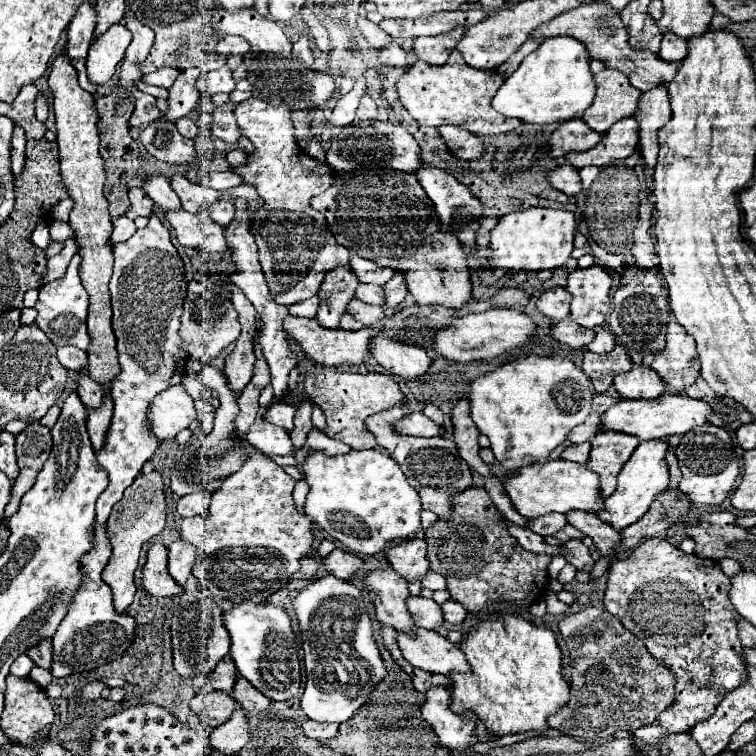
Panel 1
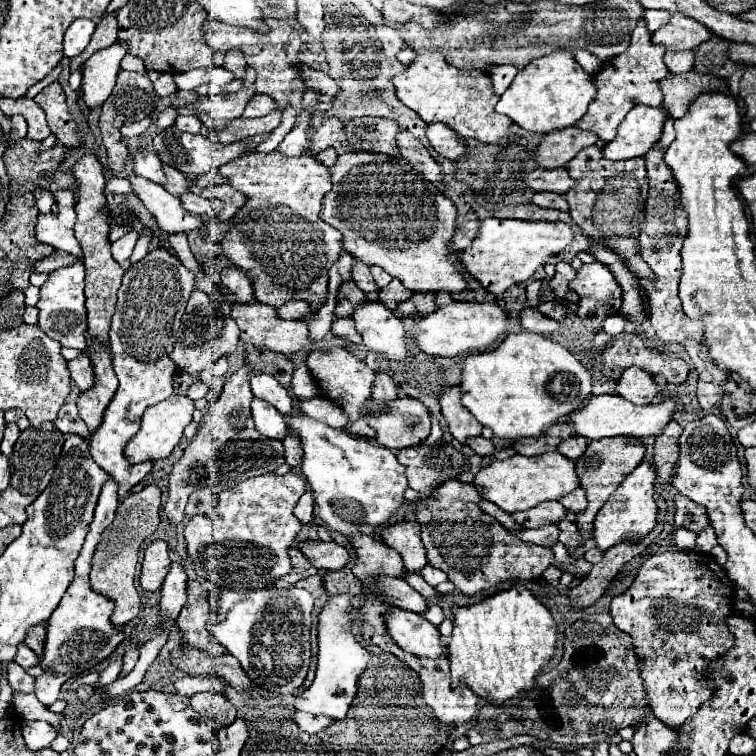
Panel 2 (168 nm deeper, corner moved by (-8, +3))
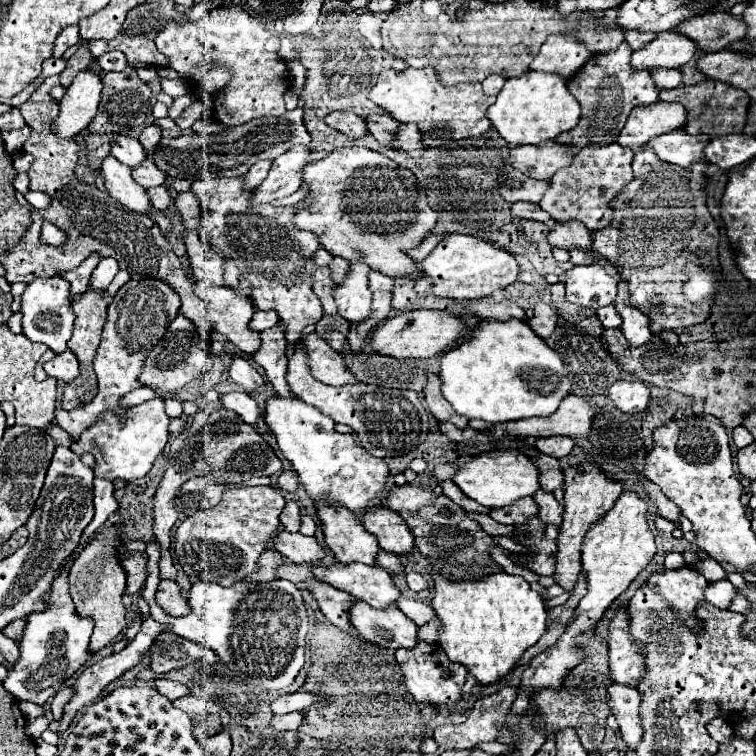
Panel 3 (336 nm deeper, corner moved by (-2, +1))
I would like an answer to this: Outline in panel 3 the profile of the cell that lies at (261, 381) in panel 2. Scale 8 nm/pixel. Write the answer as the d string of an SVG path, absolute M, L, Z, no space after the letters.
M234 356L232 358L232 364L228 368L228 374L230 374L230 378L236 384L244 386L246 392L252 392L252 390L256 390L256 388L260 388L264 384L262 376L256 372L256 368L244 356Z

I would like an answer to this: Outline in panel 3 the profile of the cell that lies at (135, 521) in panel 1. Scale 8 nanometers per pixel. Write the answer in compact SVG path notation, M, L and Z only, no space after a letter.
M128 526L102 528L70 566L68 584L70 584L70 596L78 610L78 616L86 616L94 620L94 632L90 638L90 654L96 654L108 644L112 644L112 640L126 628L126 608L122 604L126 574L124 574L124 568L118 564L116 550L114 550L122 542L126 528Z

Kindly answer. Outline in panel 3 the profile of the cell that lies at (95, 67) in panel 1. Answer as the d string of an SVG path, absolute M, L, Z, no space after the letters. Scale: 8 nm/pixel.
M82 70L60 100L60 114L52 126L52 132L60 138L78 136L98 112L100 90L100 76L94 76L90 70Z

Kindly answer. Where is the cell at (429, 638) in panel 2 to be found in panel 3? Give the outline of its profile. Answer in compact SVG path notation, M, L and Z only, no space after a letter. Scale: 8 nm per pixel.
M352 600L348 618L356 636L364 642L390 650L414 648L418 644L418 626L394 604L390 608L372 608L362 600Z

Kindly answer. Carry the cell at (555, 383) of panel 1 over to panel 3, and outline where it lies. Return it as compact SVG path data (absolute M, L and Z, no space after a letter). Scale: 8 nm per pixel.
M482 320L464 344L442 354L438 378L444 398L458 414L466 418L482 418L488 424L520 420L526 416L550 416L560 406L562 398L570 394L570 380L564 374L560 356L522 320Z

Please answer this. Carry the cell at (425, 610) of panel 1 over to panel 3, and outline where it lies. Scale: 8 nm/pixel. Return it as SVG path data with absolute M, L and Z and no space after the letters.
M332 562L312 564L310 570L318 582L326 582L338 590L344 590L374 608L390 606L400 596L400 590L394 586L390 574L382 566L368 566L360 562Z

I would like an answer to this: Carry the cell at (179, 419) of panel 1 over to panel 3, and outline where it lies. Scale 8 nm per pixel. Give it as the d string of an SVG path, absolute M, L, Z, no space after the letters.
M160 398L142 402L140 406L134 406L126 412L126 420L122 424L122 418L114 412L102 412L102 416L86 428L76 442L72 442L70 450L78 456L92 454L94 456L94 476L104 480L122 480L126 484L136 482L138 478L146 476L156 460L158 454L162 454L166 442L168 442L168 424L170 418L164 412L164 402Z

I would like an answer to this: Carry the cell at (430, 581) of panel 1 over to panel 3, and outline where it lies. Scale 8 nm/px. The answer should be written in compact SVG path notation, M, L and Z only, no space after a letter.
M408 572L406 574L406 582L408 582L412 592L420 592L420 590L428 588L428 580L422 574L418 574L418 572Z

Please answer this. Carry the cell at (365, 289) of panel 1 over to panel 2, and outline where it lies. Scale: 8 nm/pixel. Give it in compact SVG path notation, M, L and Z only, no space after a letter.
M356 260L354 262L354 270L352 270L352 280L356 282L356 286L360 288L360 290L364 290L368 296L376 296L378 294L378 286L376 286L376 282L374 282L374 278L372 278L372 274L370 274L370 268L364 264L364 262L360 262L360 260Z

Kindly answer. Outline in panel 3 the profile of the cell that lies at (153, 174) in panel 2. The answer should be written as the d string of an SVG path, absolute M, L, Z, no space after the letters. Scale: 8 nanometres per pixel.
M118 134L116 138L110 140L110 154L114 154L122 164L134 168L138 166L142 160L146 160L146 152L142 148L142 144L136 138Z

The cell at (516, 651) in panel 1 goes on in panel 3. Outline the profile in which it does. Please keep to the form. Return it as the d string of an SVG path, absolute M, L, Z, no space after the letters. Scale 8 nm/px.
M432 568L432 608L440 620L440 648L476 676L480 686L490 686L506 676L526 648L546 632L546 604L522 576L496 572L480 580L450 580Z

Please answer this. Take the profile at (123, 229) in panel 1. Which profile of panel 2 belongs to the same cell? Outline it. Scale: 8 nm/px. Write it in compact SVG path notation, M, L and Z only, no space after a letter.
M130 230L128 234L124 234L122 238L118 238L118 240L112 244L112 256L122 264L124 260L130 258L136 240L138 240L138 232L136 232L136 230Z

